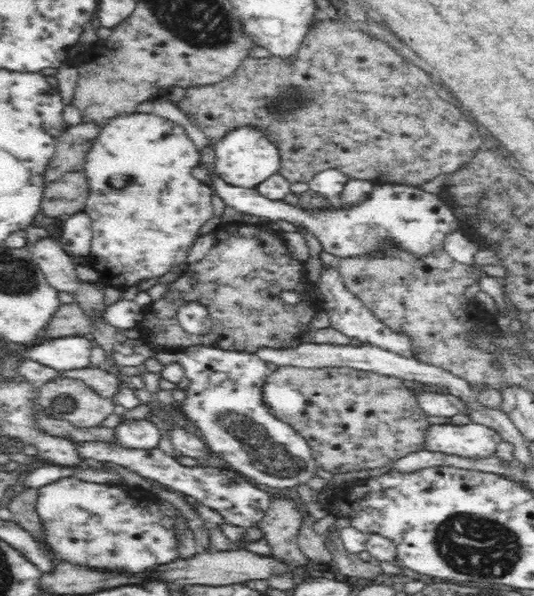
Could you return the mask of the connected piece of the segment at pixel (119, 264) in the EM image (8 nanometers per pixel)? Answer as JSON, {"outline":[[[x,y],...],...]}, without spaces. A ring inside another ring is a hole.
{"outline":[[[128,114],[114,118],[106,126],[102,126],[100,138],[96,138],[90,156],[86,158],[86,174],[90,184],[92,200],[86,204],[86,214],[92,218],[92,268],[100,272],[100,280],[104,280],[112,288],[132,288],[144,286],[148,278],[160,278],[172,270],[172,266],[182,266],[194,244],[200,238],[200,226],[214,218],[212,198],[214,190],[208,182],[200,182],[192,176],[192,170],[200,166],[200,152],[194,142],[186,136],[184,128],[160,118],[156,114]],[[112,176],[128,176],[126,180],[134,186],[124,190],[116,190],[106,186]]]}

